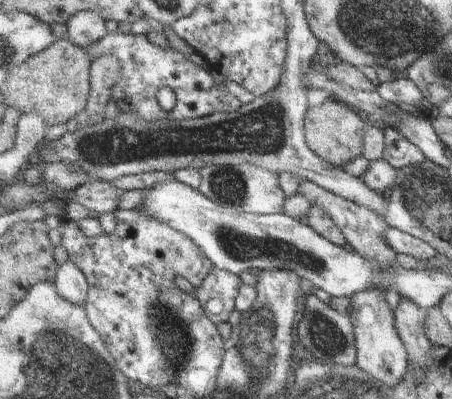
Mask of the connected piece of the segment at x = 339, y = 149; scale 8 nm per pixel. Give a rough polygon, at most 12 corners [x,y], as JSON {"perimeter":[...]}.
{"perimeter":[[330,98],[309,107],[308,147],[337,168],[363,156],[369,119]]}

